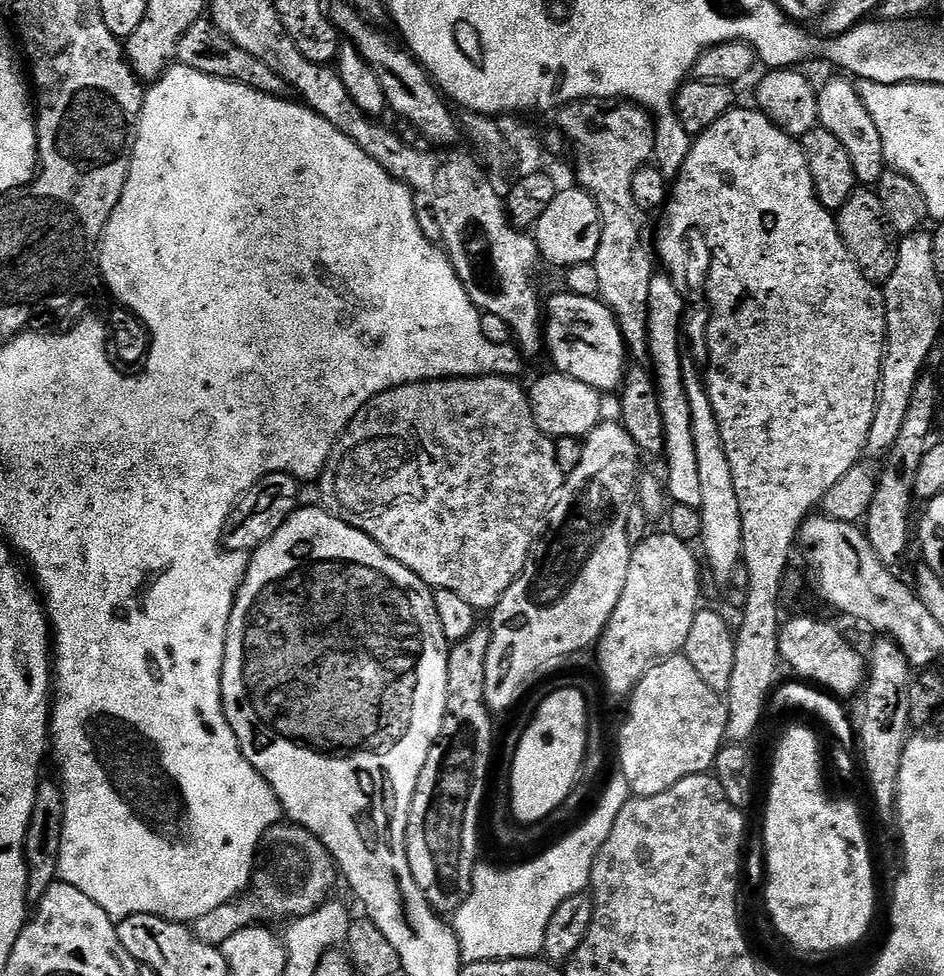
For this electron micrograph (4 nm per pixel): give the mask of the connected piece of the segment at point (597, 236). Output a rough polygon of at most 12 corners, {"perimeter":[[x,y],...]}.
{"perimeter":[[561,187],[534,225],[539,259],[561,270],[593,263],[598,206]]}

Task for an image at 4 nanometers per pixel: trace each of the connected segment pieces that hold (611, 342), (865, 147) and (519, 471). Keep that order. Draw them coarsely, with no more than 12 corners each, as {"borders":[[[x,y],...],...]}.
{"borders":[[[596,296],[546,300],[555,371],[611,393],[626,349]],[[819,85],[819,127],[842,142],[857,181],[886,171],[882,134],[859,87]],[[507,376],[386,390],[331,507],[495,608],[566,479]]]}

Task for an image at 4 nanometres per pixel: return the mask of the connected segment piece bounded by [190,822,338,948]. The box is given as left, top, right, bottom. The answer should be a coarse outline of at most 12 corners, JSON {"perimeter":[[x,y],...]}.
{"perimeter":[[281,822],[260,839],[243,895],[191,921],[230,934],[291,922],[329,899],[338,869],[320,839]]}

